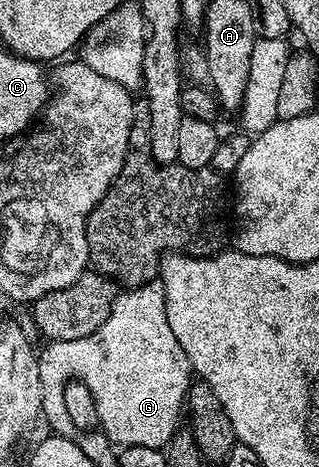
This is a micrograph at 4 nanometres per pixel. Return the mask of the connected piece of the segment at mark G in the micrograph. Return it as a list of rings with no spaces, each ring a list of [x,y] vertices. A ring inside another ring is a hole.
[[[149,281],[135,289],[128,289],[126,293],[118,293],[107,321],[95,333],[87,338],[50,341],[40,349],[37,360],[43,387],[41,413],[50,431],[62,433],[65,427],[65,388],[70,382],[80,382],[87,386],[95,400],[100,431],[103,430],[116,446],[141,445],[164,449],[178,431],[179,416],[181,414],[182,417],[188,399],[192,368],[183,346],[179,345],[178,338],[168,325],[165,287],[161,282]]]

